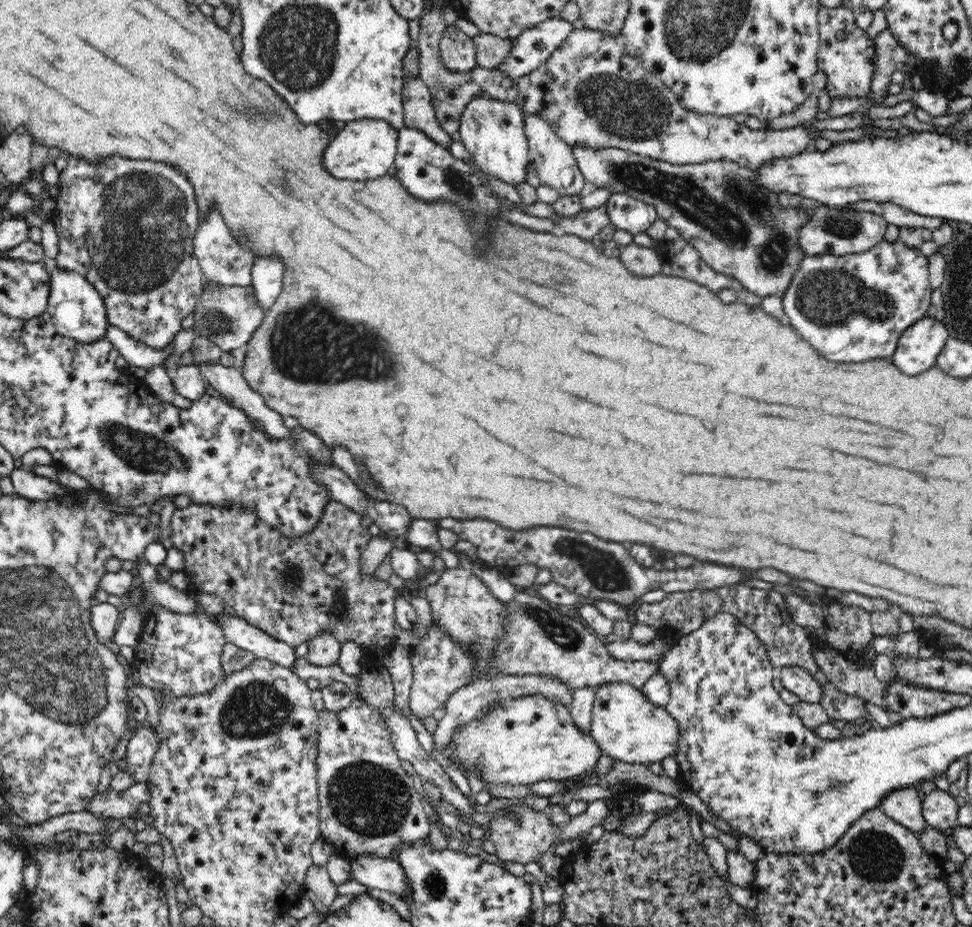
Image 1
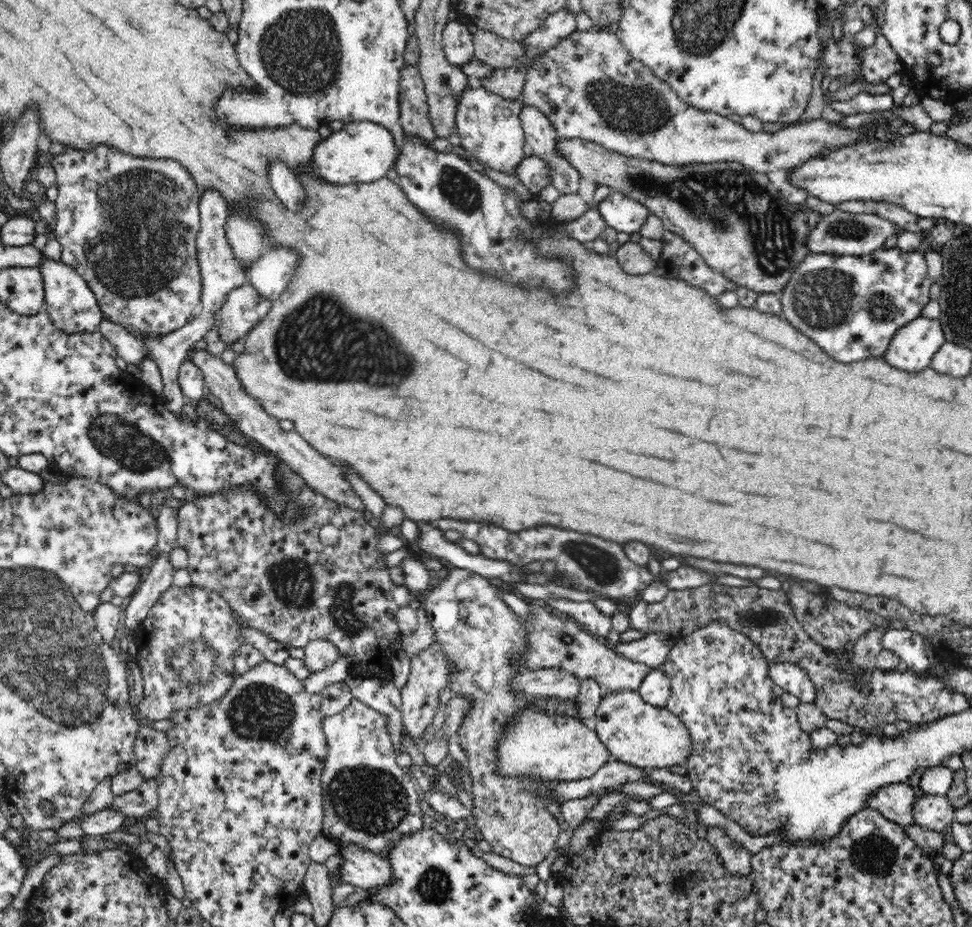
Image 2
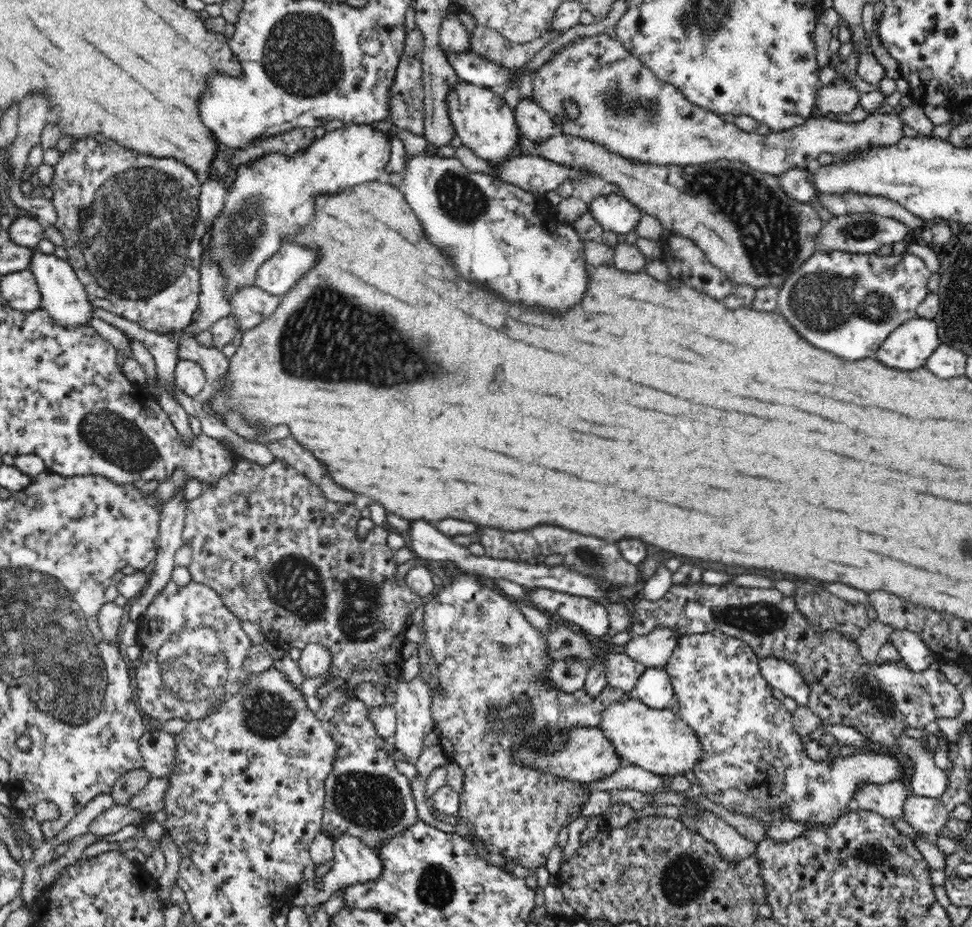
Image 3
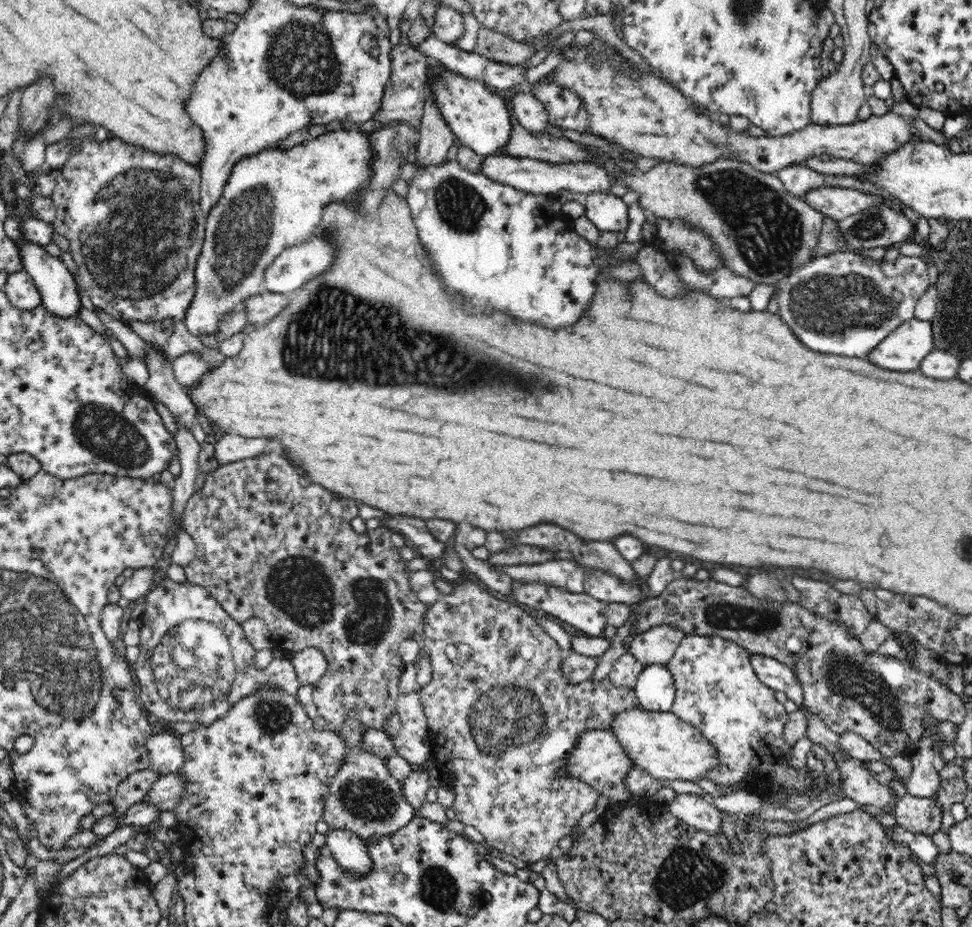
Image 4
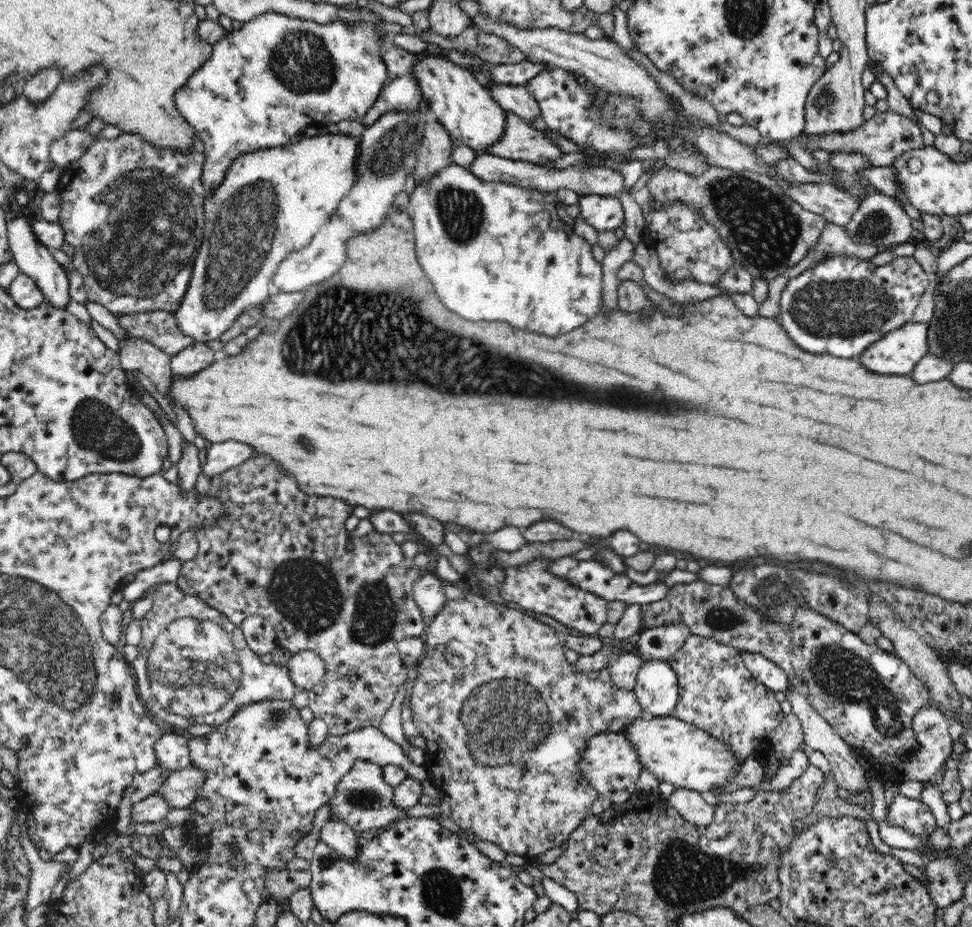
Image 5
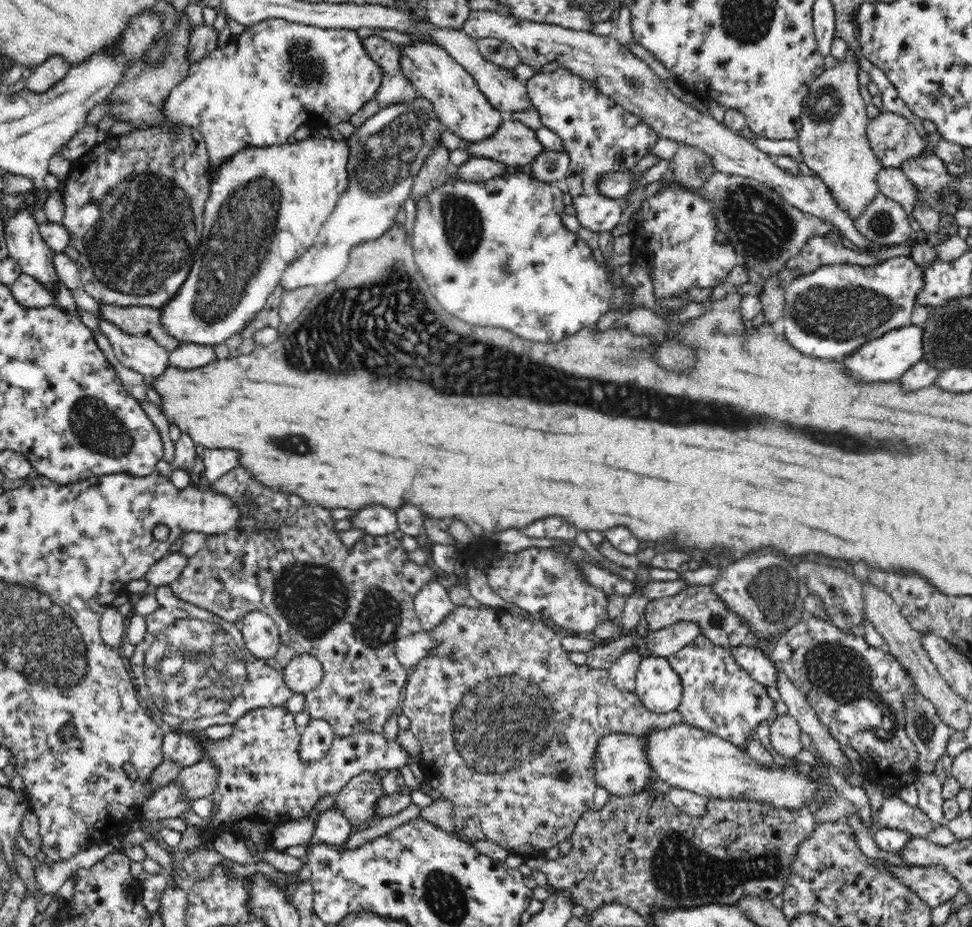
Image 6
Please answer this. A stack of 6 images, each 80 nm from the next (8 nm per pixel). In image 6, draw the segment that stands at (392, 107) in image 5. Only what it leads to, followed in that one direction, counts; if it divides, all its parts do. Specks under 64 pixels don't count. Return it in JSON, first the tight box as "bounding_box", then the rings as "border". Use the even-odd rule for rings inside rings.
{"bounding_box":[349,36,418,128],"border":[[[368,36],[362,38],[363,48],[367,51],[369,58],[372,58],[381,69],[381,86],[356,115],[349,119],[350,125],[354,128],[362,127],[366,120],[384,109],[388,104],[396,102],[410,102],[418,95],[416,88],[402,75],[401,72],[401,51],[393,42],[384,37]]]}

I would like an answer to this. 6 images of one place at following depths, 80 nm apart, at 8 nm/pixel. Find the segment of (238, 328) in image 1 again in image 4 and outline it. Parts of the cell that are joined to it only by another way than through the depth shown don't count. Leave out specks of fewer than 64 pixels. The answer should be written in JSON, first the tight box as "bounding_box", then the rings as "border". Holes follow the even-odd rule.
{"bounding_box":[241,290,289,326],"border":[[[266,290],[259,295],[248,297],[241,307],[247,312],[250,324],[262,326],[278,316],[289,305],[289,302],[289,295]]]}

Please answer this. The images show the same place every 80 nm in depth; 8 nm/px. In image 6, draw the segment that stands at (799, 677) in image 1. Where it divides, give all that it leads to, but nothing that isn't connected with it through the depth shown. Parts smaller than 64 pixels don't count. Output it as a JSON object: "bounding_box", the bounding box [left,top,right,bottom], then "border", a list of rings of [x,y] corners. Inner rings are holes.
{"bounding_box":[730,646,777,686],"border":[[[730,646],[732,658],[755,682],[765,686],[776,686],[777,667],[762,650],[754,646]]]}

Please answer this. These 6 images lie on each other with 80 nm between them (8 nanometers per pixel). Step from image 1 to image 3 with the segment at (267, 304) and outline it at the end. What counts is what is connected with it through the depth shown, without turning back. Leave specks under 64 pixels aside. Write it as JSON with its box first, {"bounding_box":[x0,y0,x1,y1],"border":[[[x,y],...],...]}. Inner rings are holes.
{"bounding_box":[255,244,316,297],"border":[[[283,244],[256,273],[255,285],[283,297],[300,279],[316,266],[316,252],[300,244]]]}

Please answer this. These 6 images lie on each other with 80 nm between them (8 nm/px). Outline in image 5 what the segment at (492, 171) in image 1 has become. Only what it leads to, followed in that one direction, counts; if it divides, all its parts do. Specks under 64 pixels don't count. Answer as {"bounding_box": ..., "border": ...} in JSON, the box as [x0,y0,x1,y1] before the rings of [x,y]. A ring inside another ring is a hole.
{"bounding_box":[413,52,507,153],"border":[[[414,52],[417,62],[413,67],[424,103],[435,115],[435,120],[462,145],[482,153],[496,142],[506,127],[507,112],[492,99],[484,83],[469,69],[452,62],[442,52]]]}

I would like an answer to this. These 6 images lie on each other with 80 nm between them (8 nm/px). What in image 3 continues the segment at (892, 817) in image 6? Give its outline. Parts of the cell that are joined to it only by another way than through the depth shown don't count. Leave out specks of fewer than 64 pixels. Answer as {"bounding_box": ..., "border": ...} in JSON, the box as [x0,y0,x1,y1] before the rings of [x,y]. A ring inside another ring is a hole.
{"bounding_box":[900,794,951,836],"border":[[[910,794],[904,803],[900,818],[922,835],[936,836],[951,817],[939,797],[928,798]]]}

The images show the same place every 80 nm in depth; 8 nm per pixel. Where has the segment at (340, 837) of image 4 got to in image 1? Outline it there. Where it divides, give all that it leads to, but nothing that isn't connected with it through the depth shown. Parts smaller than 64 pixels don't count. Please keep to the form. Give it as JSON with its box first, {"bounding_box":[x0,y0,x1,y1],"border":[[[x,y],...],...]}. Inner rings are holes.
{"bounding_box":[349,854,408,894],"border":[[[356,854],[349,858],[350,879],[378,890],[388,890],[394,894],[406,894],[408,883],[402,865],[394,858],[380,858],[373,854]]]}

